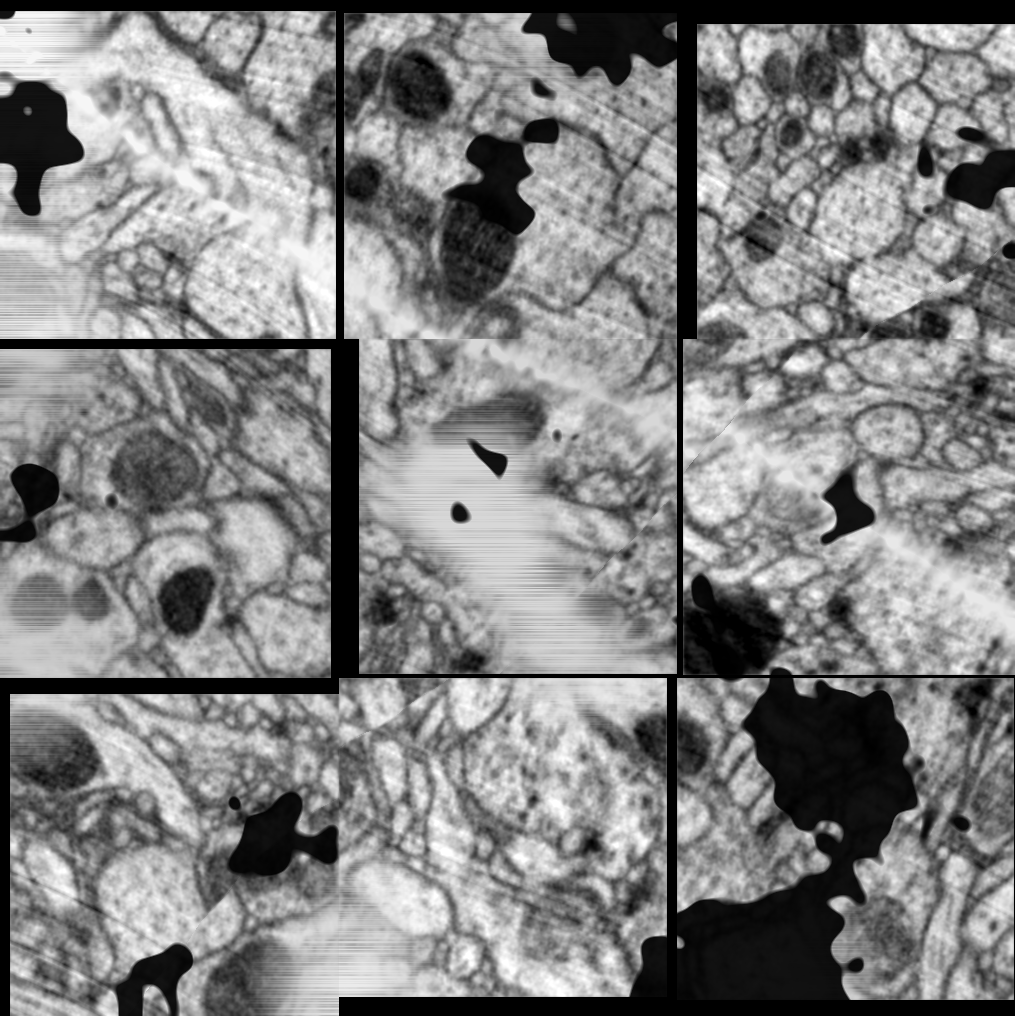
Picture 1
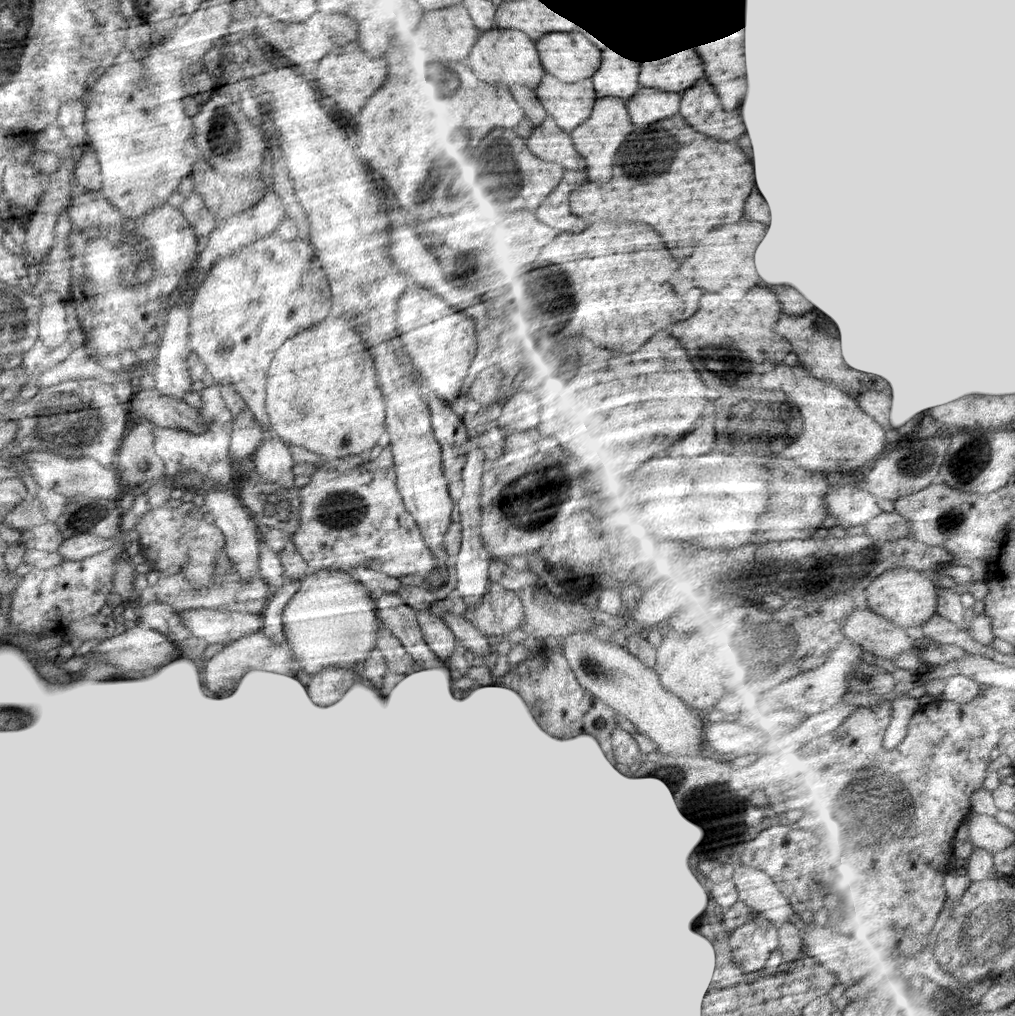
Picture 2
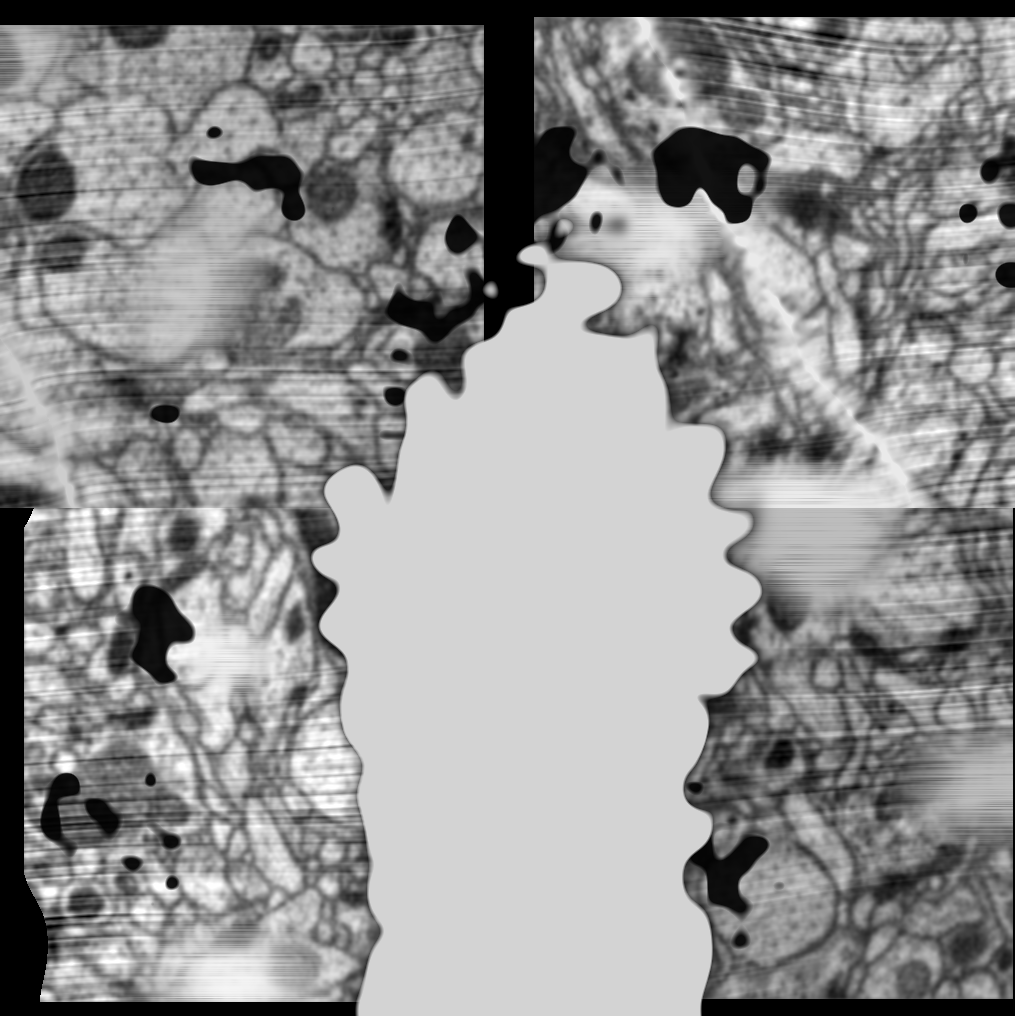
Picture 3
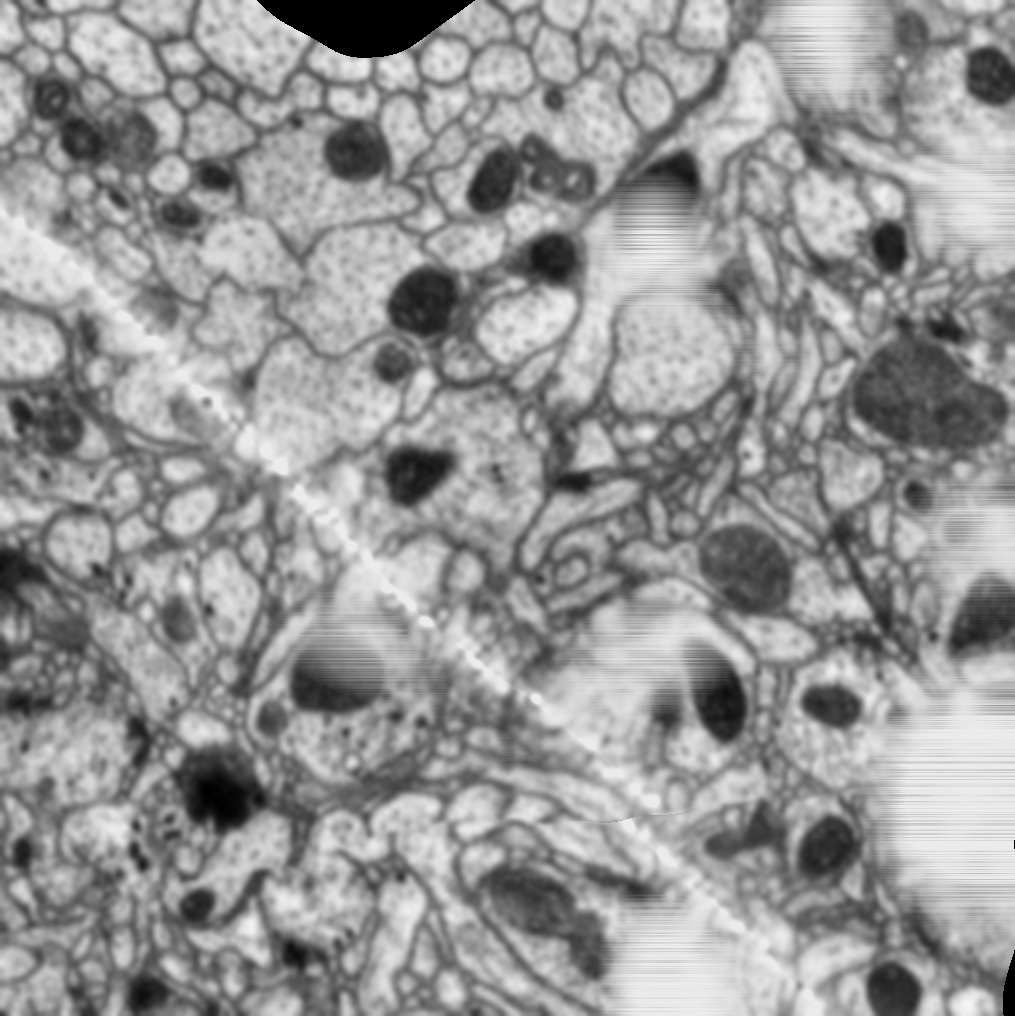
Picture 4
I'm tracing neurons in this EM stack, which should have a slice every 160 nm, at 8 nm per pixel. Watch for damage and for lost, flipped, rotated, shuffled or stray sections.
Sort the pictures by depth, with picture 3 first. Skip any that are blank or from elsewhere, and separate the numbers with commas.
3, 4, 1, 2

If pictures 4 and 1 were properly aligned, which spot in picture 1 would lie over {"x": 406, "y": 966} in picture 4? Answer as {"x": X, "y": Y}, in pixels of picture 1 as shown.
{"x": 429, "y": 838}

